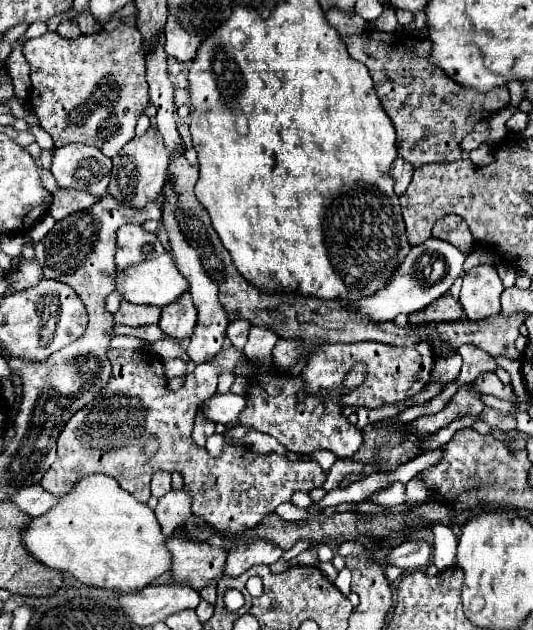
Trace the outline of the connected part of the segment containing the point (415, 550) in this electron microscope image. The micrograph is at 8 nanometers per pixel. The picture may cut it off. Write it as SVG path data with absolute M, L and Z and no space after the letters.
M411 540L395 546L387 554L387 564L399 566L403 570L415 570L429 564L431 546L425 540Z

